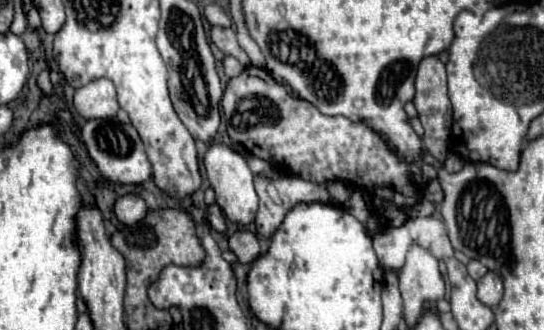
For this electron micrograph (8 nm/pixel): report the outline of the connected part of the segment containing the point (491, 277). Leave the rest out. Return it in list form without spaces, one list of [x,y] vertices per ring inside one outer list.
[[[487,272],[479,282],[477,282],[477,298],[489,306],[495,308],[501,298],[503,298],[503,284],[501,278],[495,272]]]

